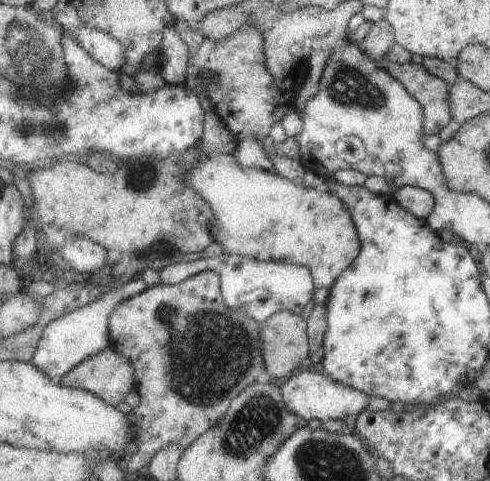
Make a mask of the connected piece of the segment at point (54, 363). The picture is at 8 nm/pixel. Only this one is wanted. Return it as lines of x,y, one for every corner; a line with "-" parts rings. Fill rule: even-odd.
137,277
121,287
108,287
98,301
92,301
90,305
52,321
44,329
44,335
42,335
38,349
34,351
35,354
31,362
52,379
63,378
86,359
111,347
109,321
112,313
116,313
118,305
122,305
128,299
132,299
148,289
148,285
140,277

